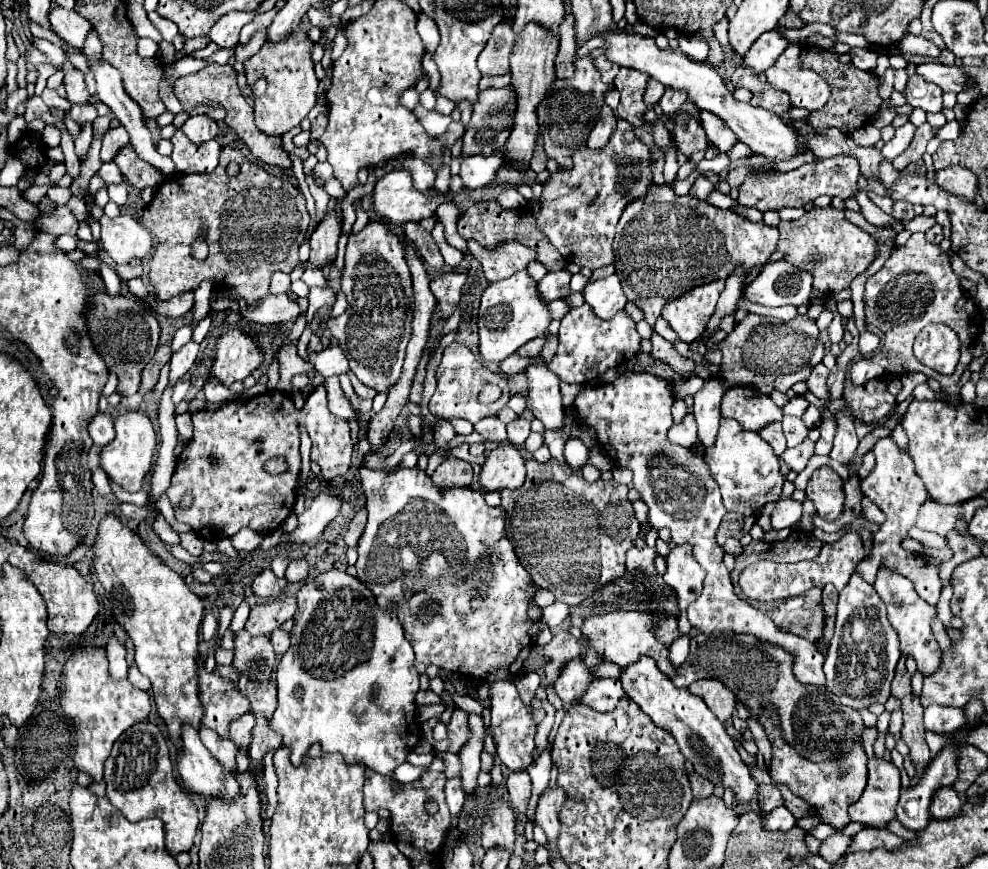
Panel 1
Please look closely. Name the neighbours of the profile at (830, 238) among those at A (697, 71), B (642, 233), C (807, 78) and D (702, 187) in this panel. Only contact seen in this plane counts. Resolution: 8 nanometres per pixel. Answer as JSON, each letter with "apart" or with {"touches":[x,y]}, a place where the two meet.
{"A":"apart","B":{"touches":[778,237]},"C":"apart","D":"apart"}

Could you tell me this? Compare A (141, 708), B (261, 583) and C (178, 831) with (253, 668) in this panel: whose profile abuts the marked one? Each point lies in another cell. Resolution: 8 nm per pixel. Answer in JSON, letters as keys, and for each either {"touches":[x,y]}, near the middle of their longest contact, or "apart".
{"A":"apart","B":"apart","C":"apart"}

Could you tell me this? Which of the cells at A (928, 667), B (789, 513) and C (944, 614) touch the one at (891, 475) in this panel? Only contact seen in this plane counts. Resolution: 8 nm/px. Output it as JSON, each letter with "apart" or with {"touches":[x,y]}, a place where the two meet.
{"A":{"touches":[908,579]},"B":"apart","C":{"touches":[939,596]}}

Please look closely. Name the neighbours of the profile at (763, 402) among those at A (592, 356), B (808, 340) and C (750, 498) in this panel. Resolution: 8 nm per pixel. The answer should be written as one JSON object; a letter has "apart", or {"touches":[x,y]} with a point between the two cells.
{"A":"apart","B":{"touches":[739,385]},"C":{"touches":[739,423]}}

